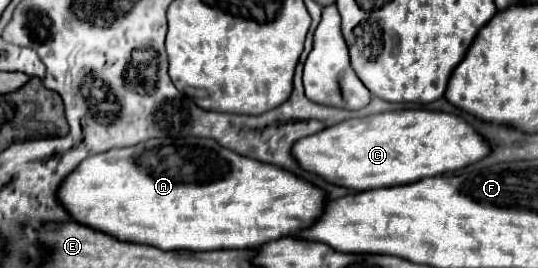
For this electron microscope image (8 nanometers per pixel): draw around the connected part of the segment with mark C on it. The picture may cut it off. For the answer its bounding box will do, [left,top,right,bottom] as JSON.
[291,110,491,192]

